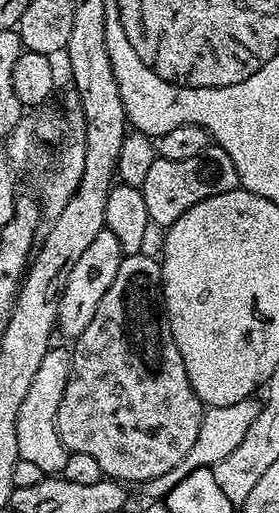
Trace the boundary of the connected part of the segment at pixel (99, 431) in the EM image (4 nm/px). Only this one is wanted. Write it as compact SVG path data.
M127 254L123 257L120 268L116 268L116 280L112 280L112 285L104 296L100 296L100 304L96 304L96 312L92 320L88 320L88 328L76 339L72 346L70 355L70 375L67 380L67 387L64 388L63 399L60 400L58 415L56 416L56 428L60 440L71 454L84 452L87 456L92 456L96 464L100 464L103 475L107 479L117 480L123 484L141 484L152 480L156 476L164 476L171 468L176 468L188 452L192 452L192 444L196 444L196 432L200 432L200 424L204 413L204 403L195 396L190 389L190 382L186 378L186 373L180 360L180 352L172 340L172 332L166 324L162 304L162 268L158 258L149 258L140 254Z

